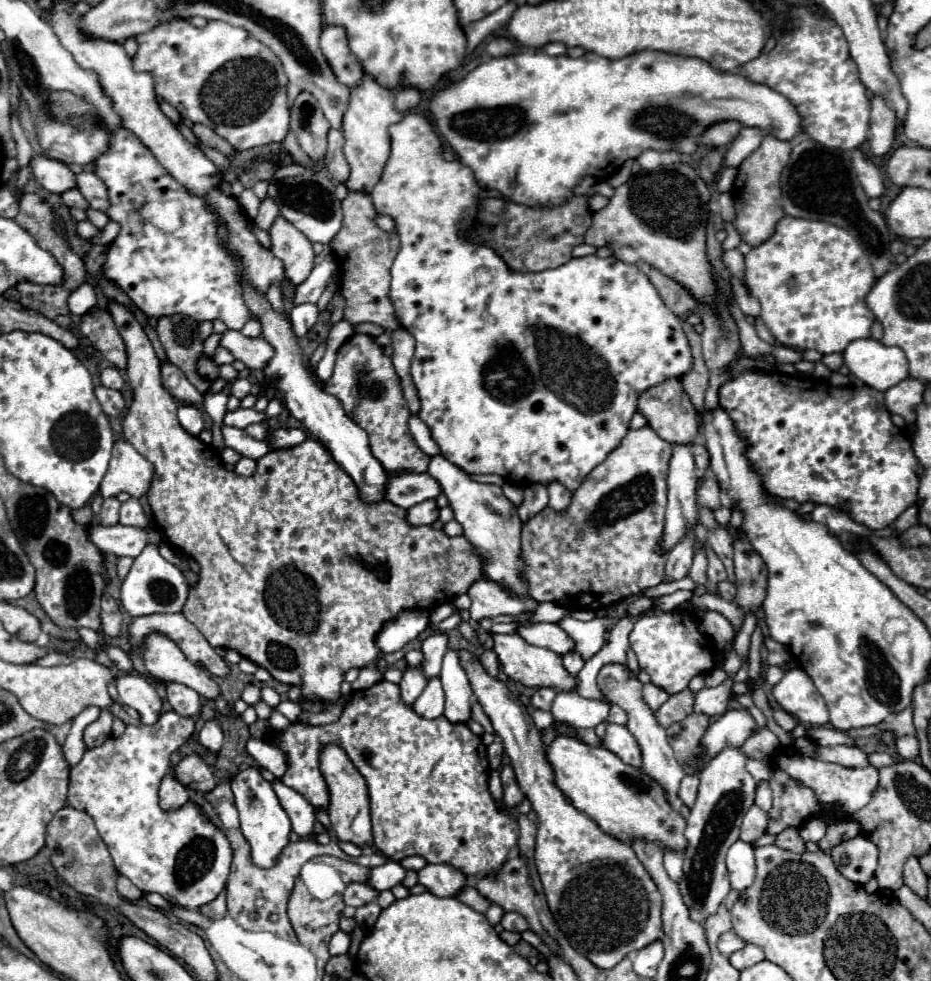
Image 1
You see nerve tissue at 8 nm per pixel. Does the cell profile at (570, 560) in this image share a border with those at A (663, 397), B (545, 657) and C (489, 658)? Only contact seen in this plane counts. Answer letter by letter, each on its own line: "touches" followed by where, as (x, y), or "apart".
A: touches (659, 435)
B: apart
C: apart

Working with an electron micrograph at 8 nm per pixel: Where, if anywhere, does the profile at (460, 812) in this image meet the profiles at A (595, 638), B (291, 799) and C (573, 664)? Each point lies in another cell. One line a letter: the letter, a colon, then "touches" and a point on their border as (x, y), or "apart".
A: apart
B: touches (298, 793)
C: apart

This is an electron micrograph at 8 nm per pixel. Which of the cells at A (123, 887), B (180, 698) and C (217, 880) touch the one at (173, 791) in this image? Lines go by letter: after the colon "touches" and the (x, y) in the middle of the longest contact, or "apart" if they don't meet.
A: apart
B: apart
C: touches (158, 797)

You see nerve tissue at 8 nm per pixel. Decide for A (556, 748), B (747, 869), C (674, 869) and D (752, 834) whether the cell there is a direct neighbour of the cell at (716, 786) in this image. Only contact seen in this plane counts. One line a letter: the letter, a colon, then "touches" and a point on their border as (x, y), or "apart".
A: touches (684, 835)
B: touches (726, 866)
C: touches (682, 867)
D: touches (742, 820)

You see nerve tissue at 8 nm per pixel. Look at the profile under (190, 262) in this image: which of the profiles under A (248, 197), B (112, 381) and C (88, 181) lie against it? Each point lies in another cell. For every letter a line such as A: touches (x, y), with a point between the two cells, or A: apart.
A: touches (242, 211)
B: apart
C: touches (105, 186)

